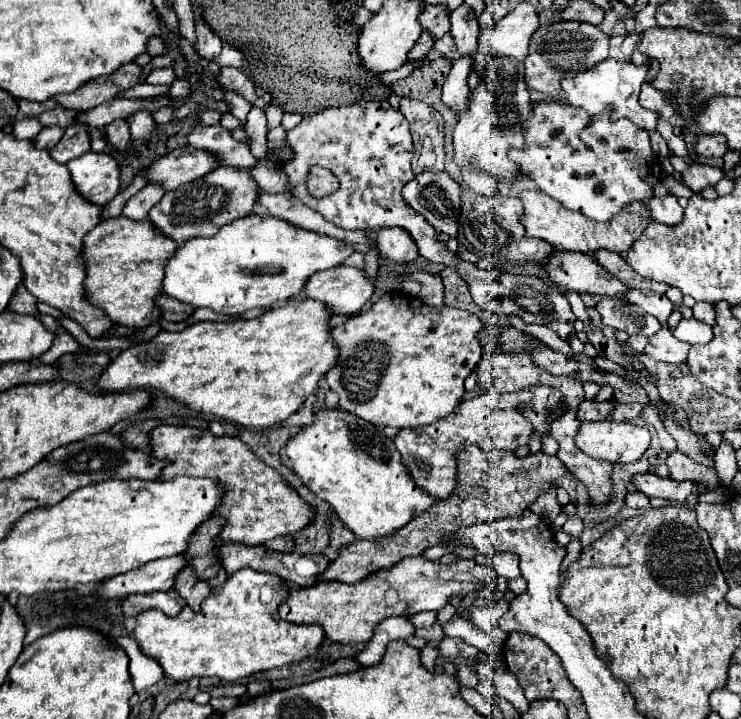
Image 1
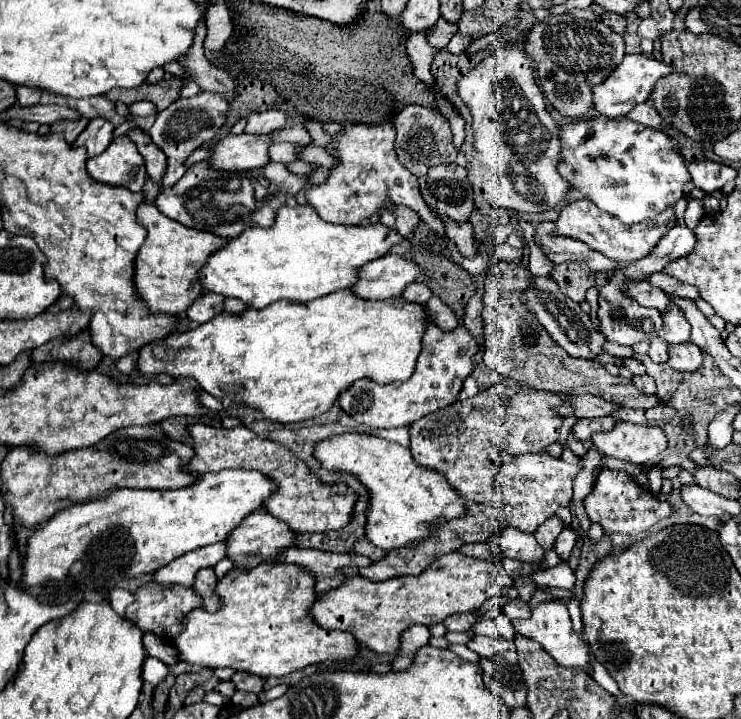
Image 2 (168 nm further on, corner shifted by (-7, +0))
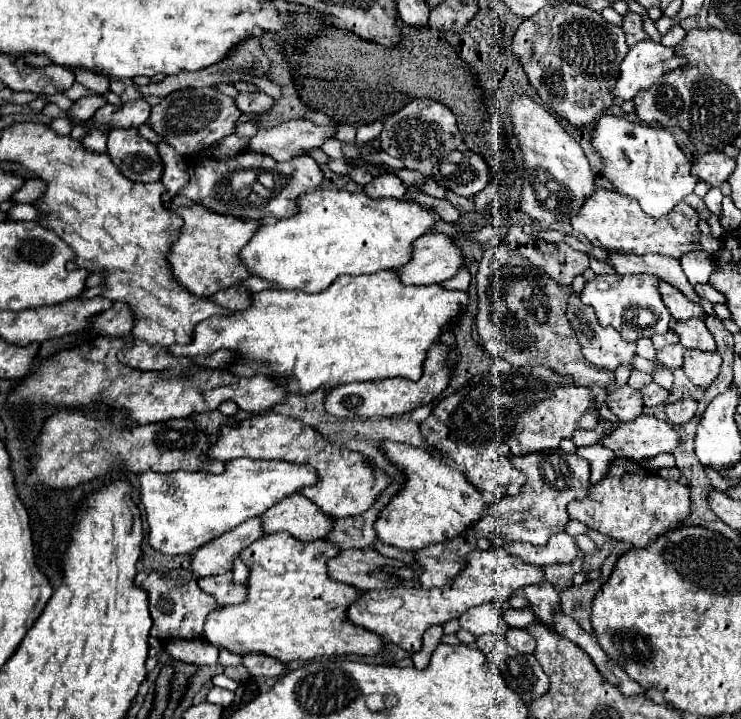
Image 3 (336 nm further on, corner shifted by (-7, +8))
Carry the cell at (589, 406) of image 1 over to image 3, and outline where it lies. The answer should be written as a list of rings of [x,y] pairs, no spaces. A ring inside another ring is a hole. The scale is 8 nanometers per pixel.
[[[603,421],[603,423],[599,423],[595,429],[577,429],[577,431],[573,433],[571,441],[573,441],[577,447],[599,443],[599,441],[603,439],[603,435],[605,435],[605,427],[607,427],[607,425],[605,425],[605,421]]]

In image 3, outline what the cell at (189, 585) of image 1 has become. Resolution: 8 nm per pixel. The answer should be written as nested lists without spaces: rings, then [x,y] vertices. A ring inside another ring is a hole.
[[[231,571],[223,573],[223,575],[201,577],[199,579],[199,587],[205,593],[213,595],[219,605],[235,605],[235,603],[245,601],[245,585],[237,585],[233,581]]]

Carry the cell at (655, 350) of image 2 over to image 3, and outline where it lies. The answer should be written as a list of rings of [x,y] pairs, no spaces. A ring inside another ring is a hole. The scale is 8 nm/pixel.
[[[667,345],[665,349],[657,351],[657,361],[669,369],[681,367],[683,365],[683,353],[685,353],[683,345]]]

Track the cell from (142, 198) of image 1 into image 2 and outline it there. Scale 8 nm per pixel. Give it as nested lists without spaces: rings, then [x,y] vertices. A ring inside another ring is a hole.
[[[211,93],[211,99],[177,99],[173,105],[157,113],[157,119],[153,127],[149,129],[149,137],[155,145],[161,147],[161,151],[167,155],[167,173],[163,177],[163,187],[173,187],[185,173],[185,159],[201,145],[215,139],[217,131],[225,125],[229,115],[229,103],[217,95]]]

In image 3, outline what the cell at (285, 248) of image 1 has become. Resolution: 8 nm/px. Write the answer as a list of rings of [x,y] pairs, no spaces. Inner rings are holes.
[[[315,189],[299,195],[297,213],[259,225],[241,249],[239,261],[249,275],[261,277],[275,289],[325,291],[339,275],[363,275],[401,267],[409,261],[411,243],[437,221],[433,213],[407,199],[369,199],[365,193]]]

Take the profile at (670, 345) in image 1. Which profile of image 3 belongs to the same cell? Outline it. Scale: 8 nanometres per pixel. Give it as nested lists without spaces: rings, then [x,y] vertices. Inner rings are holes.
[[[699,349],[685,351],[683,371],[691,379],[691,383],[697,387],[703,387],[703,389],[709,387],[713,379],[719,375],[719,367],[721,367],[719,353],[709,353]]]

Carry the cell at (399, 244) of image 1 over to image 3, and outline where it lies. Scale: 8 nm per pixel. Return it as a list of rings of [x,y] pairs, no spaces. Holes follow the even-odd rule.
[[[381,175],[381,177],[375,177],[369,185],[365,185],[365,193],[373,199],[381,199],[381,197],[405,199],[405,191],[407,187],[397,175]]]

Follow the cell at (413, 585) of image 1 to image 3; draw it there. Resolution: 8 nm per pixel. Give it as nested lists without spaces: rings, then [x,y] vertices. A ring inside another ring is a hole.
[[[485,549],[485,551],[473,551],[467,557],[467,563],[463,569],[443,587],[409,587],[409,585],[397,585],[387,589],[375,589],[375,591],[363,591],[355,603],[347,607],[347,617],[353,625],[365,627],[379,635],[381,639],[387,639],[395,645],[399,645],[405,651],[415,653],[421,649],[421,635],[431,625],[443,625],[449,619],[461,617],[469,607],[477,607],[487,601],[507,601],[509,595],[521,587],[541,583],[543,567],[527,565],[519,557],[507,555],[505,549]]]

